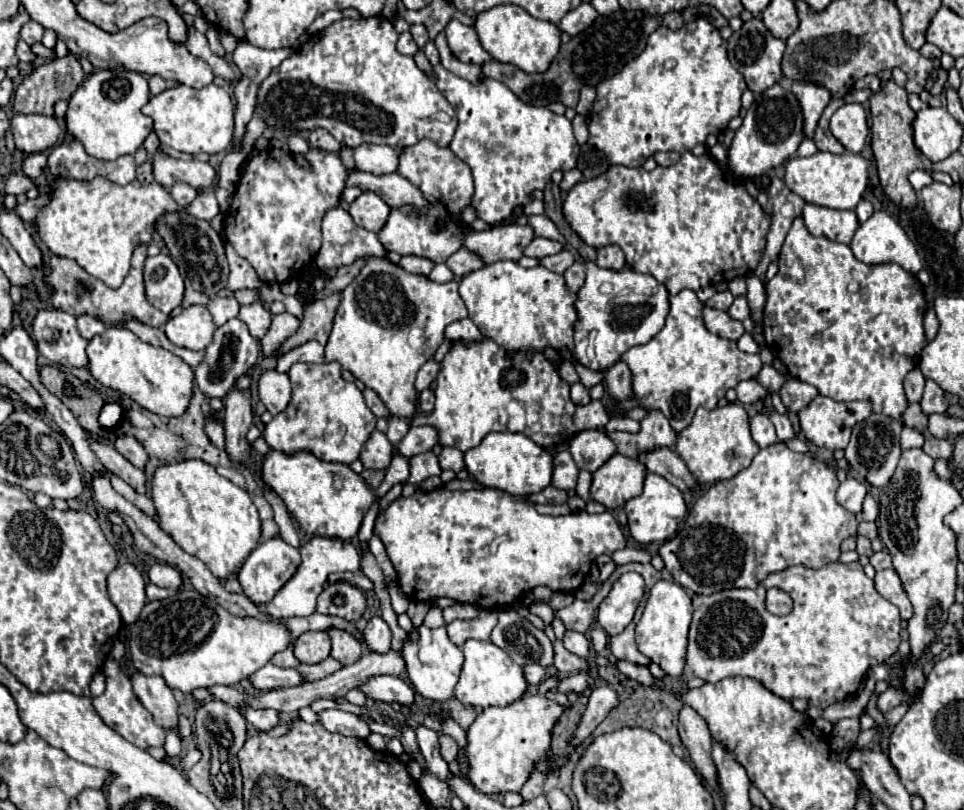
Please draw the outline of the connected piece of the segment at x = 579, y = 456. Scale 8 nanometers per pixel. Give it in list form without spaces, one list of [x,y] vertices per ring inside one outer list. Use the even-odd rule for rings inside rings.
[[[582,430],[570,440],[570,454],[578,468],[596,472],[616,454],[616,446],[602,430]]]

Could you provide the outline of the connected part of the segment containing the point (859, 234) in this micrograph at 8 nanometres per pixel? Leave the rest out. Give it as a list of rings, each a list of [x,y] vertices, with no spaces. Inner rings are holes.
[[[874,212],[864,224],[860,224],[854,238],[852,238],[850,248],[852,248],[854,256],[864,264],[898,264],[910,274],[918,274],[918,270],[922,268],[916,246],[906,236],[902,226],[886,212]]]

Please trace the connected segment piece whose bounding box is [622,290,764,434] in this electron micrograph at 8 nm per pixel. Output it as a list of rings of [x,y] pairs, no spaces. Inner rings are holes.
[[[692,290],[678,292],[676,296],[670,298],[670,314],[666,318],[664,328],[648,344],[634,346],[622,354],[622,362],[626,362],[628,368],[632,370],[632,386],[636,392],[634,406],[658,408],[670,420],[670,426],[676,430],[676,434],[690,426],[698,406],[712,410],[718,404],[718,400],[724,398],[726,390],[736,388],[736,384],[742,380],[756,378],[764,366],[758,354],[746,354],[738,350],[736,342],[708,332],[702,320],[702,308],[704,304],[698,300],[698,296]]]

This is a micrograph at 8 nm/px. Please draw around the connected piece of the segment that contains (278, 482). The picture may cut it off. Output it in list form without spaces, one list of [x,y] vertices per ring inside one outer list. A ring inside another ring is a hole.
[[[270,450],[262,462],[262,480],[282,498],[288,512],[298,520],[304,532],[326,538],[340,538],[346,542],[358,534],[364,514],[378,500],[376,492],[368,486],[368,482],[348,464],[324,462],[306,452],[286,456],[282,452]],[[334,474],[340,474],[344,478],[342,490],[332,488]]]

